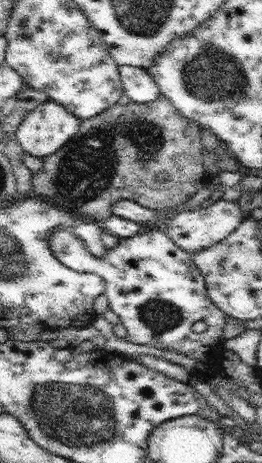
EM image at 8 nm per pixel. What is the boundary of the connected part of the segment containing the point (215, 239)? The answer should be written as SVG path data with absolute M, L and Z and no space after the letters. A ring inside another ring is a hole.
M222 199L210 207L192 213L178 212L172 217L169 234L180 247L194 255L228 239L230 234L241 225L245 217L246 214L240 209L238 200Z

